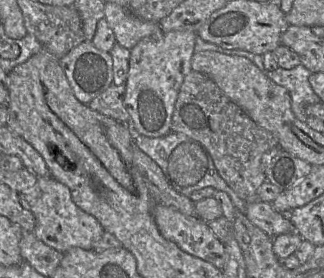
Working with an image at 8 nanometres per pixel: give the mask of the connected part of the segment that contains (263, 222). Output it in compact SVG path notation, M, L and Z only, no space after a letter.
M256 200L247 203L244 213L254 225L272 237L296 232L289 215L276 211L269 202Z

